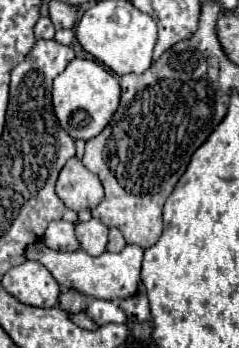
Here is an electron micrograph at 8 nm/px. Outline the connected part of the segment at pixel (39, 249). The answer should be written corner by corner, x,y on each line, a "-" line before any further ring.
33,243
25,251
27,259
39,261
47,267
47,271
57,279
59,285
73,287
93,299
107,299
107,301
121,301
127,299
129,295
139,293
141,285
141,261
143,261
143,249
137,245
127,245
121,253
109,253
105,251
103,255
91,257
85,251
73,251
73,253
57,253
47,249
43,243

